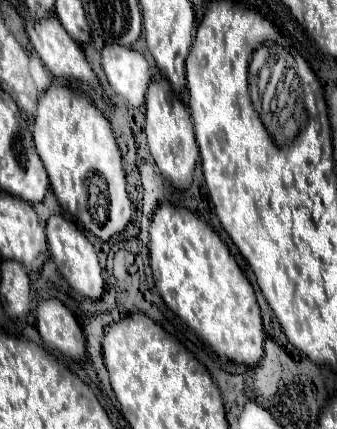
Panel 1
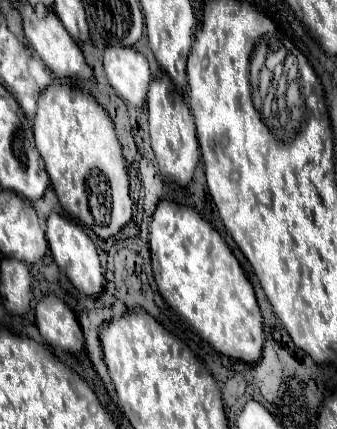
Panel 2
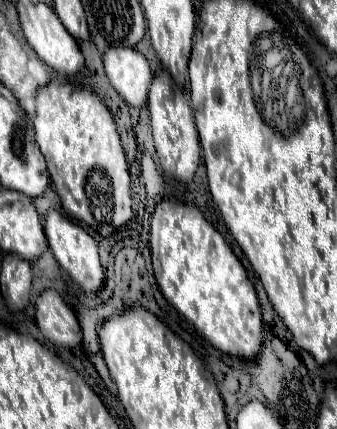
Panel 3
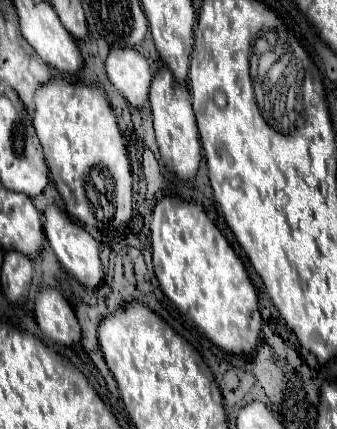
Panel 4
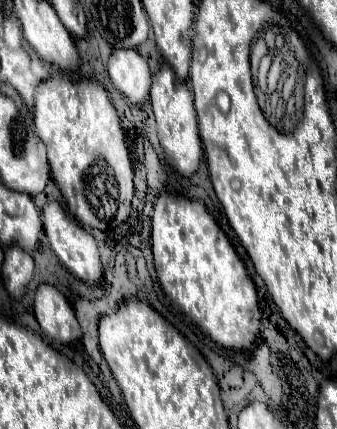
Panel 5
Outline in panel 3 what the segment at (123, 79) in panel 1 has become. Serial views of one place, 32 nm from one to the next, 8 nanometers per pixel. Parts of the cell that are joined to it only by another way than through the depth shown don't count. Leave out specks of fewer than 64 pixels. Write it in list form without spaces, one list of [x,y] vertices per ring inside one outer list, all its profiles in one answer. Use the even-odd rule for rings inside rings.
[[[108,48],[104,52],[104,70],[114,90],[128,106],[142,108],[146,104],[152,72],[148,60],[134,48]]]

